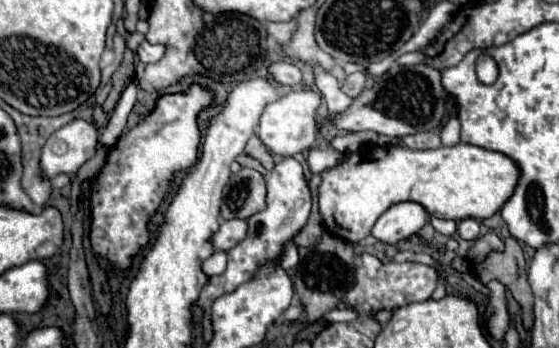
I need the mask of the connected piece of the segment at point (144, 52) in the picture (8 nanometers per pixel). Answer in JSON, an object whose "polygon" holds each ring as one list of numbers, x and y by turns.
{"polygon":[[143,40,137,48,137,54,141,58,141,62,159,62,165,54,165,46,163,44,149,44,147,40]]}

